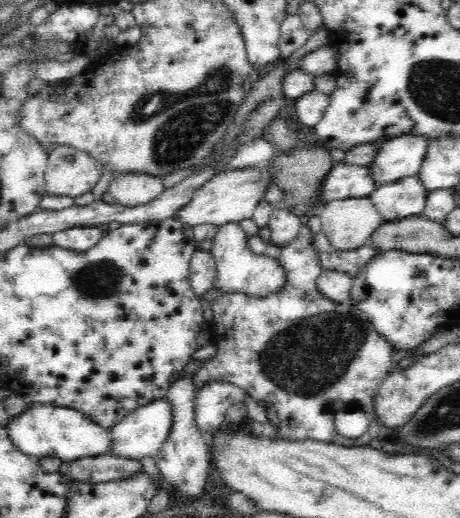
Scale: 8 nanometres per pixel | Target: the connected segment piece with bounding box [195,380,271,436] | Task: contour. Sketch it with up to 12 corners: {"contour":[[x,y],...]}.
{"contour":[[204,382],[195,396],[198,429],[212,436],[228,409],[242,402],[254,421],[271,423],[264,407],[230,382]]}

